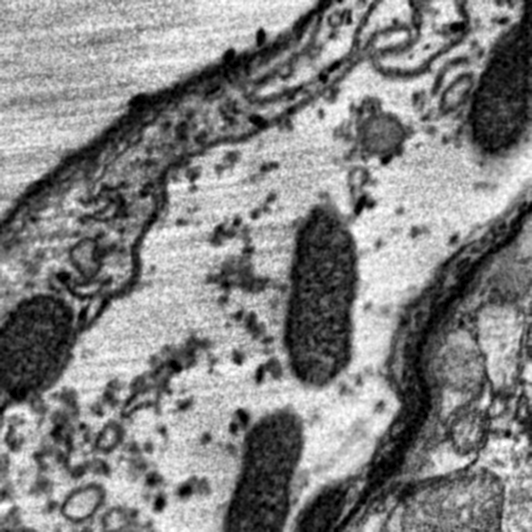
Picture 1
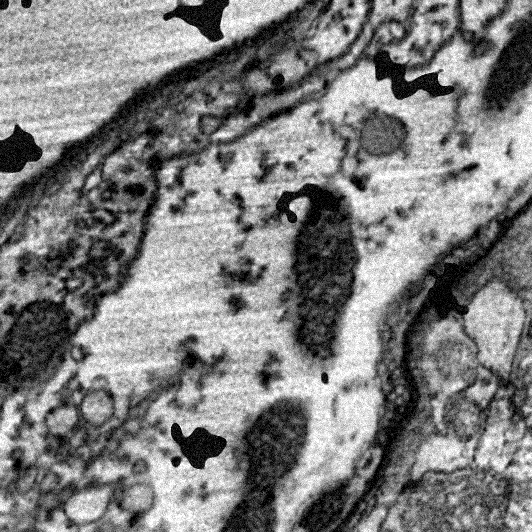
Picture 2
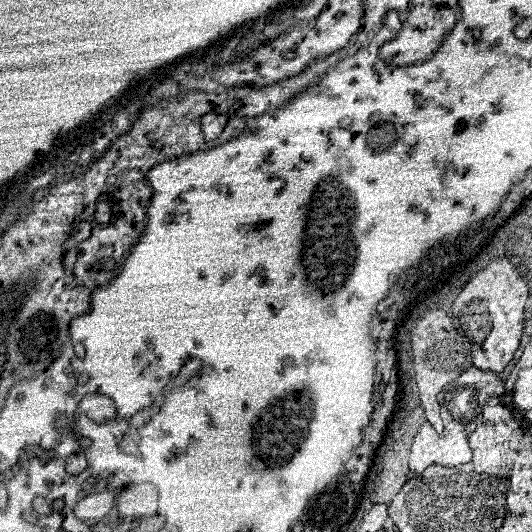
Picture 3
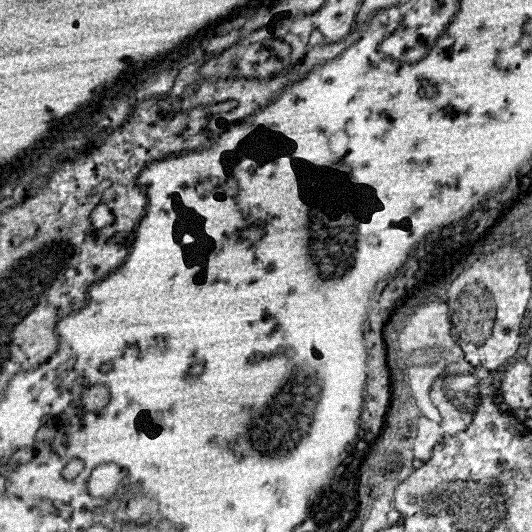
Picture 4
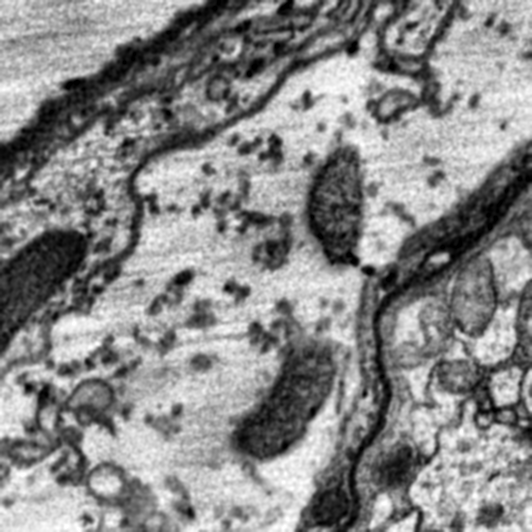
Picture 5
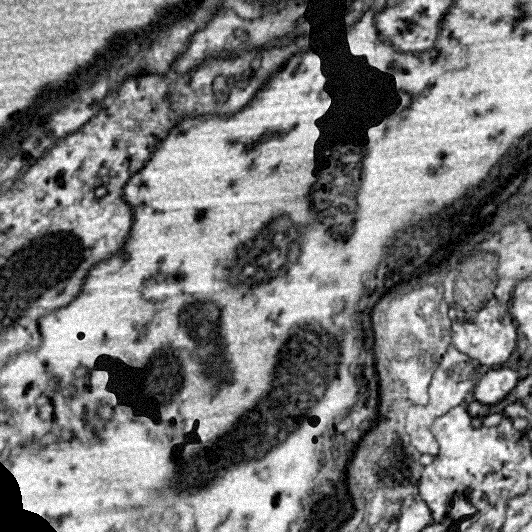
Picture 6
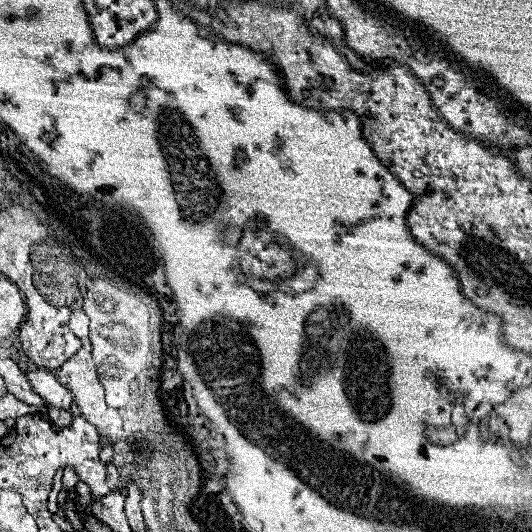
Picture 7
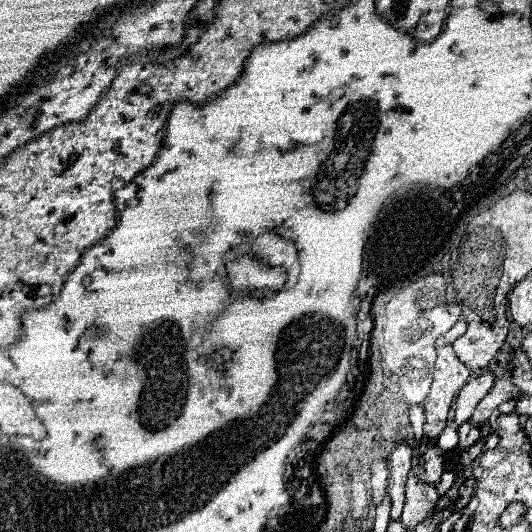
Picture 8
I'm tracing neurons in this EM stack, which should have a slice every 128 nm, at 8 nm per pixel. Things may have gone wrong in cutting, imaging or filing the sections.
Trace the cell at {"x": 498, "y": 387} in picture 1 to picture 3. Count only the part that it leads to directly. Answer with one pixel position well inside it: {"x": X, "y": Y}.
{"x": 494, "y": 340}

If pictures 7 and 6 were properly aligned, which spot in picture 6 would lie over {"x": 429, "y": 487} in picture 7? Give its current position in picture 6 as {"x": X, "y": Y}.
{"x": 102, "y": 487}

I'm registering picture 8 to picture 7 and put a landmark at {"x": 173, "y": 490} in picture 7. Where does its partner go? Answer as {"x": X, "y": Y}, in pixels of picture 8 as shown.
{"x": 358, "y": 490}

